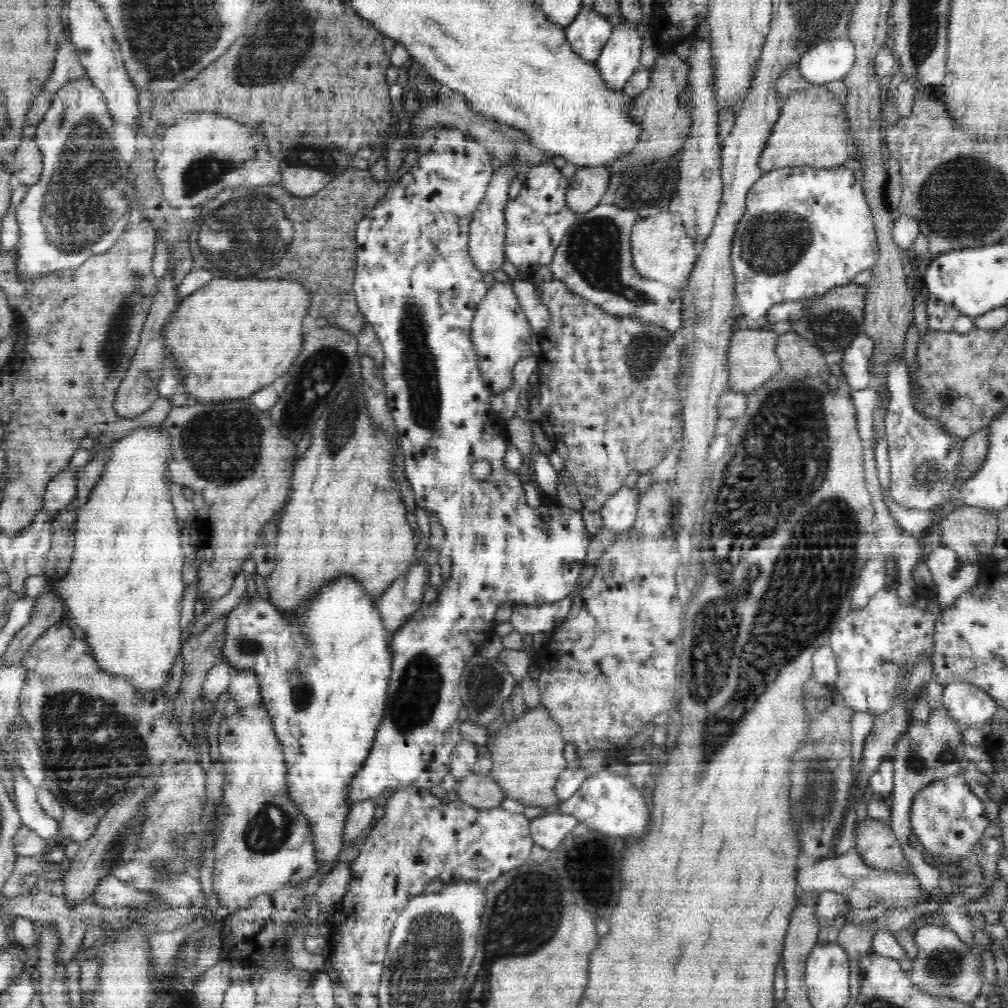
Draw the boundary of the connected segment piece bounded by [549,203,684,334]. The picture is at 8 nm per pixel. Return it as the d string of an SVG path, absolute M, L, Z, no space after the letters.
M600 203L588 212L580 213L565 232L549 267L554 279L566 284L570 292L598 305L603 313L662 326L674 334L684 325L682 290L642 278L637 273L631 253L631 234L636 216L635 210Z

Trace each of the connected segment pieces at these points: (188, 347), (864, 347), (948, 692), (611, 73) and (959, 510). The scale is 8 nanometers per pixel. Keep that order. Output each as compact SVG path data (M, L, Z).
M216 278L204 288L198 288L198 292L176 306L171 318L164 324L163 344L167 353L170 350L173 360L178 360L184 366L184 393L192 402L223 402L233 398L248 399L256 390L272 384L302 352L305 342L305 338L302 338L302 322L309 315L310 298L310 290L303 288L298 281Z
M865 334L856 336L842 355L842 372L846 377L847 388L859 391L869 386L870 354L874 352L874 342Z
M966 679L947 683L941 702L947 715L962 729L981 727L1000 710L994 698Z
M622 19L596 60L608 87L622 90L641 65L642 37L634 21Z
M964 504L950 509L940 520L940 544L950 547L961 563L986 562L990 559L993 546L997 539L997 530L1002 522L996 511L986 510L985 507Z

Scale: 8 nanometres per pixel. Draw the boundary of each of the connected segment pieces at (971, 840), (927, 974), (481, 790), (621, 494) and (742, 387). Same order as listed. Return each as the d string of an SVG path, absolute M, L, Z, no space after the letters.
M964 774L929 784L912 804L914 834L926 850L940 856L940 862L970 858L974 844L980 840L988 824L985 802L971 790Z
M923 923L915 932L915 945L918 952L911 971L908 971L908 977L916 987L933 997L963 1003L971 1003L982 993L986 982L981 974L982 957L975 943L975 948L971 949L960 941L950 927Z
M474 771L460 780L457 793L459 800L476 808L501 807L506 798L499 784L489 775L477 774Z
M622 486L618 492L614 492L599 510L603 528L615 530L618 534L628 530L635 521L637 502L641 494L635 486L631 489Z
M739 327L732 336L730 344L727 344L725 351L726 371L728 371L726 388L734 392L749 393L750 390L762 386L772 376L781 375L778 355L774 350L778 338L779 335L770 327L759 330Z

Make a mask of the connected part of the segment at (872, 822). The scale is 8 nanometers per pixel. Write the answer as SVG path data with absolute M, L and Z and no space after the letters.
M868 817L855 828L855 836L856 851L868 866L876 870L912 871L889 822Z

